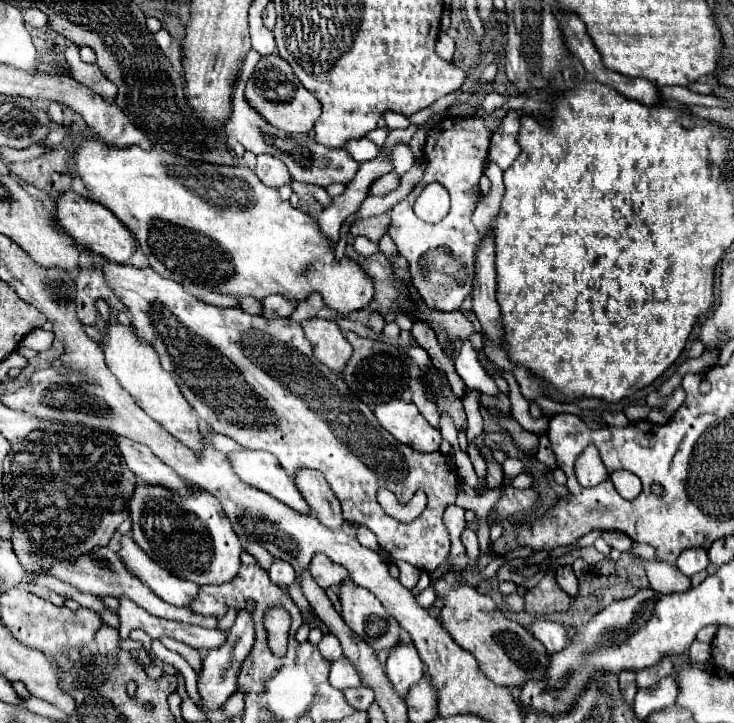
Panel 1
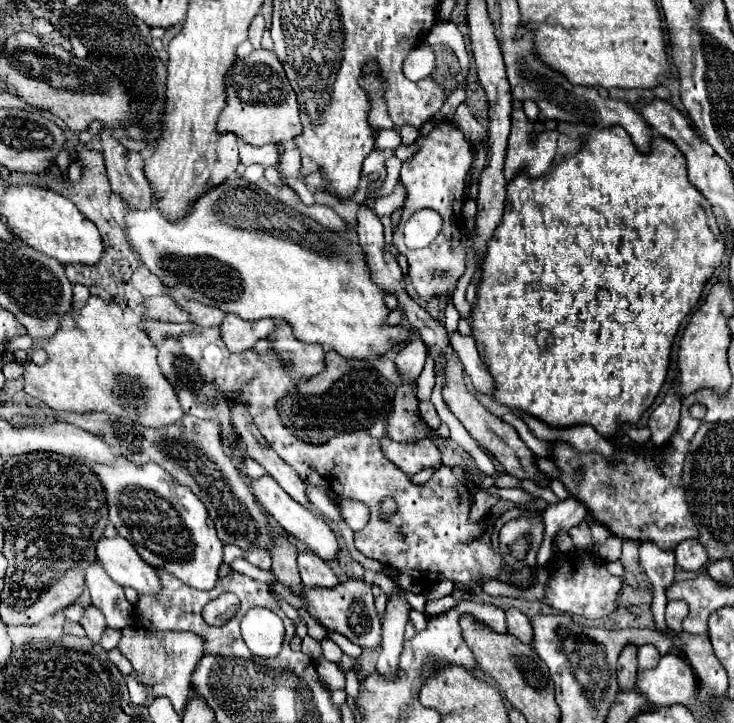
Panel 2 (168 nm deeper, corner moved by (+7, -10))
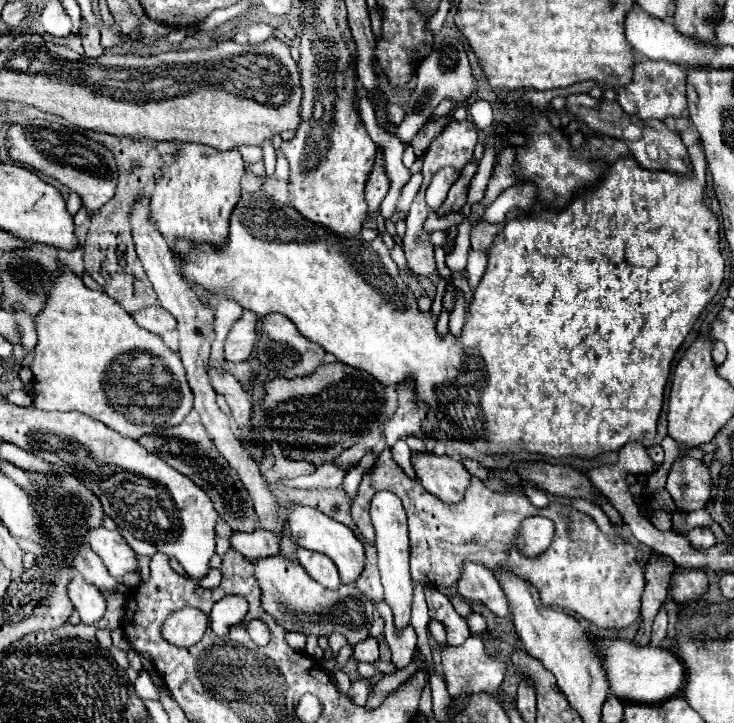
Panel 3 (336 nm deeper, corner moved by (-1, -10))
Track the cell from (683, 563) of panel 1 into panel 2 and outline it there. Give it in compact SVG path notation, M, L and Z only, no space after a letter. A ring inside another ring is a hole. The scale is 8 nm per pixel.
M694 539L678 543L678 547L674 551L676 551L676 563L684 571L698 571L708 561L704 547L700 547L700 543L696 543Z

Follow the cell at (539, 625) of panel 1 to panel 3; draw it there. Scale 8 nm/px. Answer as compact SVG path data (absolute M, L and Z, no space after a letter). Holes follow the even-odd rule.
M468 563L468 567L464 567L464 579L458 583L458 595L466 601L480 601L504 621L512 621L512 611L502 587L494 575L478 563Z

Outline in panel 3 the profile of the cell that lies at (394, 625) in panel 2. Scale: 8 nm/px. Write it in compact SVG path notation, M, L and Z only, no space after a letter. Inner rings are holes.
M380 491L374 495L370 503L372 525L376 529L376 549L378 549L378 569L384 585L384 601L390 605L394 613L396 631L402 631L410 625L412 613L412 597L414 597L414 581L410 577L410 545L408 545L408 527L406 527L406 511L402 501L390 491Z

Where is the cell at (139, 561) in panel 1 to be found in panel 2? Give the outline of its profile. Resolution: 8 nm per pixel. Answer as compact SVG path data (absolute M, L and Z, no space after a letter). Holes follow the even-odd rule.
M120 535L112 539L100 537L96 543L96 559L118 585L132 587L138 593L160 591L160 579L154 567L144 563L136 549Z

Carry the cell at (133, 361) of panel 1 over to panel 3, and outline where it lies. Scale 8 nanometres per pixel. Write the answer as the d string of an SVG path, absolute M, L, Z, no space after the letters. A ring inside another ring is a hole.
M66 265L64 275L58 277L56 287L40 313L40 319L36 319L36 329L38 345L30 369L34 373L34 405L38 409L80 411L132 439L162 431L164 427L180 425L192 411L194 397L180 355L166 347L158 335L142 329L112 297L100 291L90 291Z

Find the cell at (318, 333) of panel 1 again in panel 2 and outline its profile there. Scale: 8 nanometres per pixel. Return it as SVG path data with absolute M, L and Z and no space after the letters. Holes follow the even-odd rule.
M276 323L276 331L268 335L268 343L270 351L280 353L280 357L284 359L284 367L288 365L288 371L302 377L312 377L324 371L324 349L320 345L300 343L288 323Z

